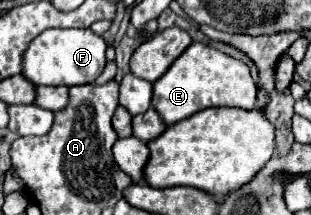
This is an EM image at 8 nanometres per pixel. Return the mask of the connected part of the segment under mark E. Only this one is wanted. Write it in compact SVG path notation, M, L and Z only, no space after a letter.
M192 43L188 51L184 51L184 55L180 55L180 59L176 59L176 63L172 63L172 67L168 67L168 71L152 85L152 107L166 125L172 125L208 107L254 109L256 103L256 83L248 65L204 43Z

